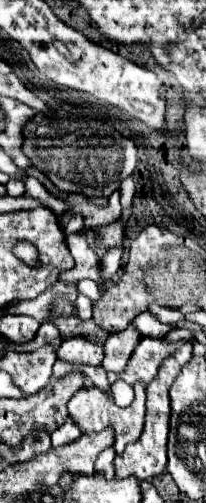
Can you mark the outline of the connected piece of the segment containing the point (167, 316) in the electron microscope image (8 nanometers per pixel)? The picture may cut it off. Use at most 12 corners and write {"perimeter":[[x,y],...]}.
{"perimeter":[[151,306],[149,312],[163,323],[177,323],[185,319],[179,310]]}

